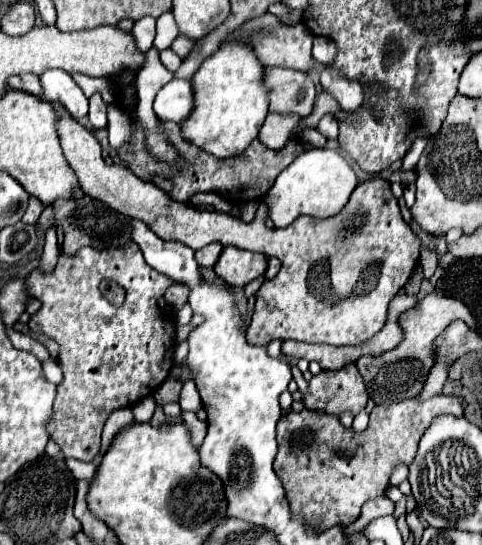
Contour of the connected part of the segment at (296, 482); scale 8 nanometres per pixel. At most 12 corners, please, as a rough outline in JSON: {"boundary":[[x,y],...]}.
{"boundary":[[457,397],[375,405],[363,433],[287,411],[273,469],[293,513],[351,525]]}

